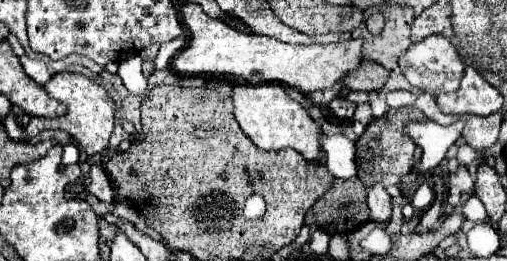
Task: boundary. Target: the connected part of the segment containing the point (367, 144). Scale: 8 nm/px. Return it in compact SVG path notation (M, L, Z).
M401 107L401 109L389 109L383 117L373 119L365 133L357 139L357 177L363 181L365 187L371 187L375 183L381 183L383 187L397 185L403 175L407 175L415 163L415 141L405 133L405 127L413 121L425 121L427 117L423 111L415 107Z

